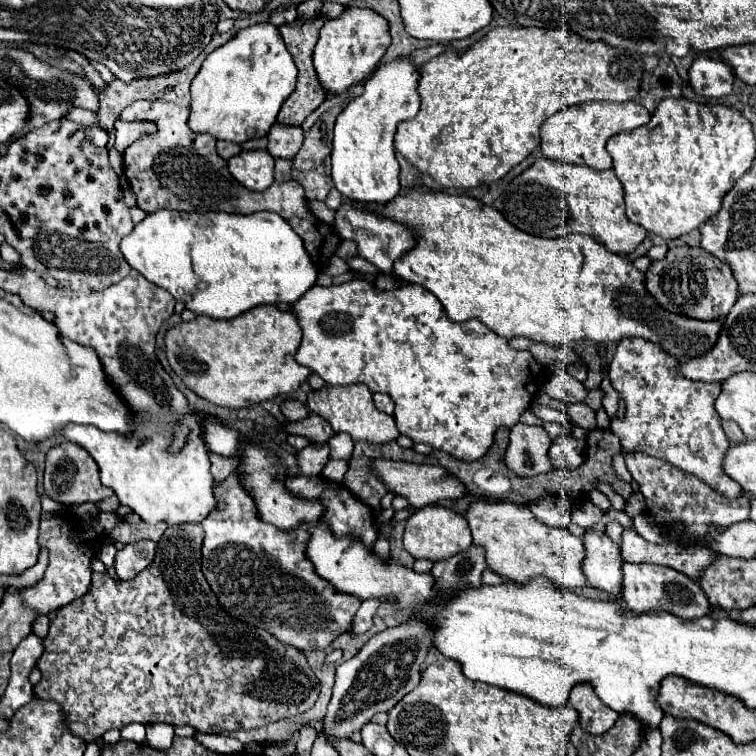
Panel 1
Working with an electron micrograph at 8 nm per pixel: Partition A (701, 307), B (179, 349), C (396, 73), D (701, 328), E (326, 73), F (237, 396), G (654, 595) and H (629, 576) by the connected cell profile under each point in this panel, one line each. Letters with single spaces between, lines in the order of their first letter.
A
B F
C
D
E
G H

